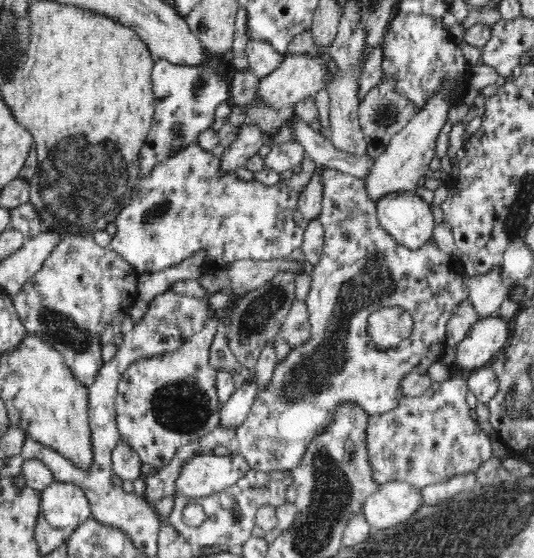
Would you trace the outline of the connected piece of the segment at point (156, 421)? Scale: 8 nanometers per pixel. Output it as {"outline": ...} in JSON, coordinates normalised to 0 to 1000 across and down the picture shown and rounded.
{"outline":[[[395,565],[382,588],[360,600],[343,622],[309,636],[251,649],[234,661],[219,688],[215,740],[227,785],[260,814],[266,830],[283,833],[290,842],[311,835],[339,799],[367,792],[408,765],[406,663],[393,654],[393,624],[406,597],[406,584],[408,572]]]}

